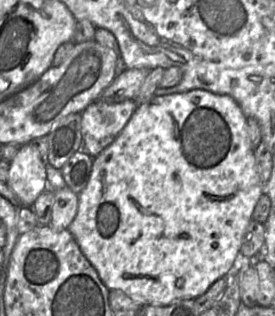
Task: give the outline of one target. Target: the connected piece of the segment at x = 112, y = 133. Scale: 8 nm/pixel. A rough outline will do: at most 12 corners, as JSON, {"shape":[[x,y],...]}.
{"shape":[[96,100],[81,113],[82,149],[96,157],[137,106]]}

